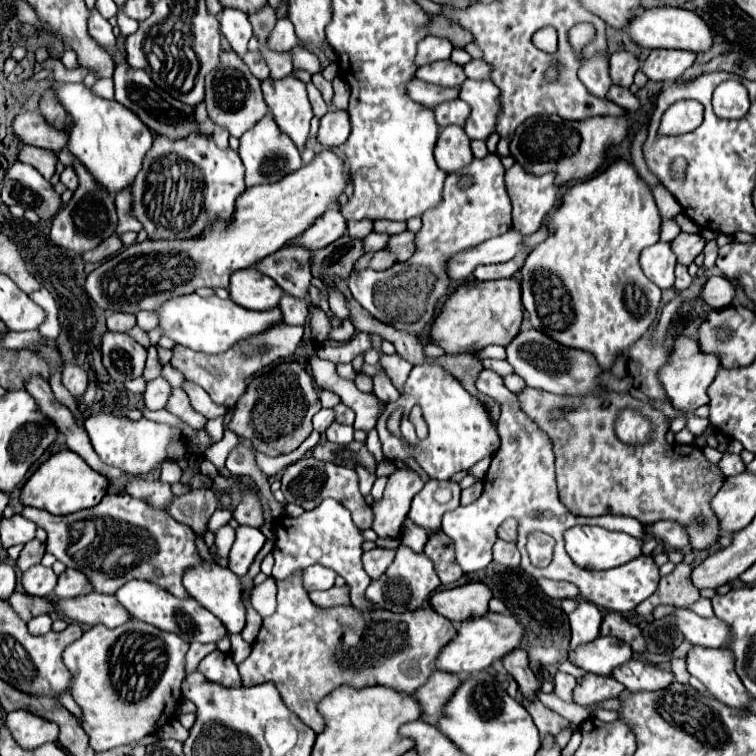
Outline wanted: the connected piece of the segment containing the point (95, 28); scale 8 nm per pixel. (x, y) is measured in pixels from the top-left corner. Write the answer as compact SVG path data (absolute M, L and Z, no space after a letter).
M96 9L90 11L88 31L90 31L90 35L92 35L100 45L104 45L104 47L116 45L116 37L114 37L114 33L112 33L112 25L110 25Z

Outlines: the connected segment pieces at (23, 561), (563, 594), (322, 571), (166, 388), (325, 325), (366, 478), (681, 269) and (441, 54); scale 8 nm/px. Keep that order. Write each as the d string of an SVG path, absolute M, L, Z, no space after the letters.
M32 539L32 541L28 541L28 543L24 545L24 549L20 551L20 555L18 555L18 559L16 559L16 565L18 565L18 569L24 573L24 571L28 571L32 565L38 565L38 563L42 561L42 557L44 557L44 545L42 545L38 539Z
M538 579L540 589L554 599L576 599L580 597L580 591L572 583L562 583L562 581L550 581L550 579Z
M312 565L304 569L304 587L308 591L316 589L330 589L334 585L336 573L332 569L326 569L324 565Z
M156 377L148 381L148 387L144 391L144 403L150 411L158 411L166 407L168 395L172 395L172 387L168 385L168 381L164 377Z
M310 305L310 329L312 329L312 341L316 345L322 345L326 339L328 339L328 331L330 331L330 321L326 317L326 313L320 309L316 311L312 305Z
M356 467L356 473L358 473L358 477L360 477L360 493L362 493L362 495L368 495L370 489L372 489L372 485L374 485L374 481L376 481L376 475L370 475L370 473L366 473L366 471L360 469L360 467Z
M678 265L676 267L676 283L674 283L674 289L678 289L678 291L688 289L690 283L692 283L692 277L688 275L688 269L684 265Z
M426 37L420 45L418 45L418 53L416 53L416 65L426 65L432 61L440 61L440 59L450 59L452 53L452 43L448 43L448 39L438 39L438 37Z

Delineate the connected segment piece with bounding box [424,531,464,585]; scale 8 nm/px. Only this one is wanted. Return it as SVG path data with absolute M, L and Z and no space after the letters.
M436 531L436 533L428 535L428 543L424 547L424 553L432 559L434 569L444 585L456 583L464 575L464 571L456 563L456 557L452 551L452 539L448 539L444 535L444 531Z

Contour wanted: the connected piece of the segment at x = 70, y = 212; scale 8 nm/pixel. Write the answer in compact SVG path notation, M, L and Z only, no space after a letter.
M74 161L74 169L80 175L80 185L74 191L74 197L70 199L68 205L64 205L64 209L52 219L52 227L50 227L50 239L52 243L56 243L58 247L76 251L76 253L86 253L90 249L96 249L104 239L108 239L110 235L116 233L116 207L114 207L114 199L92 179L92 175L88 171L84 171L86 167L80 161Z

